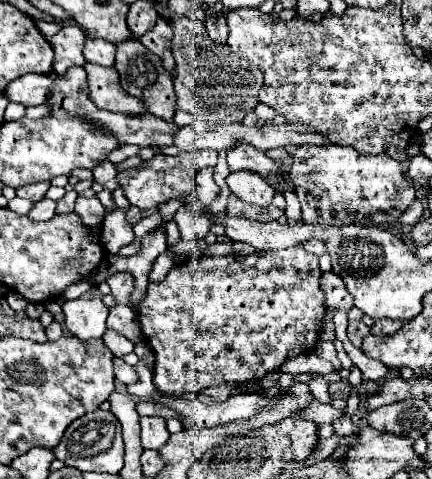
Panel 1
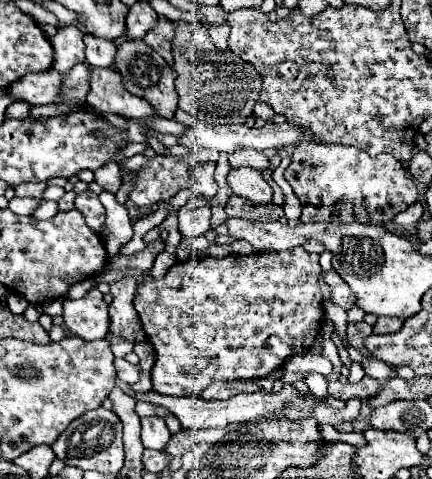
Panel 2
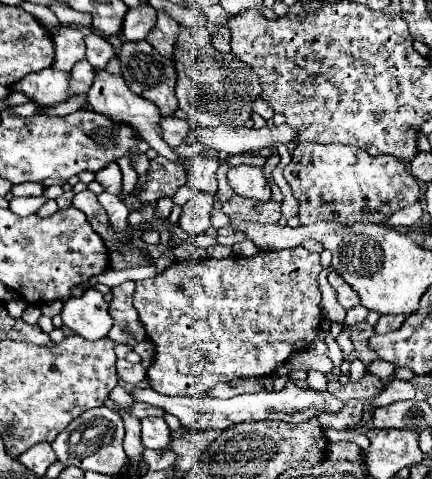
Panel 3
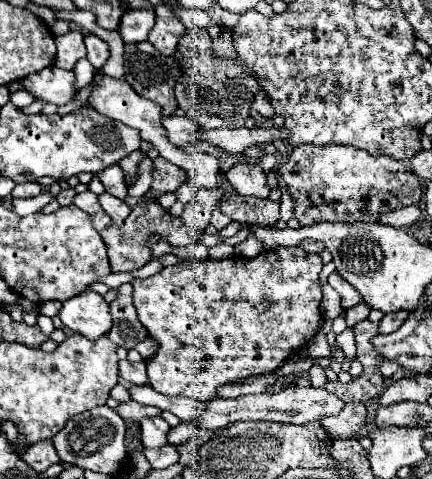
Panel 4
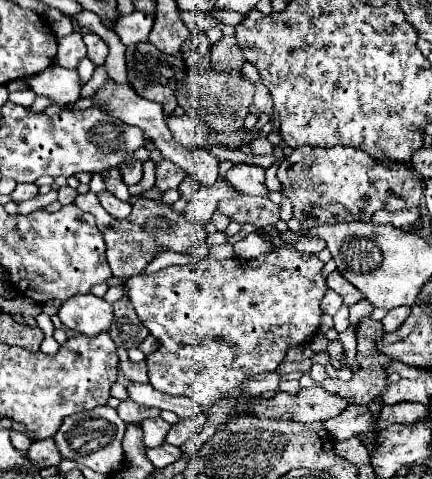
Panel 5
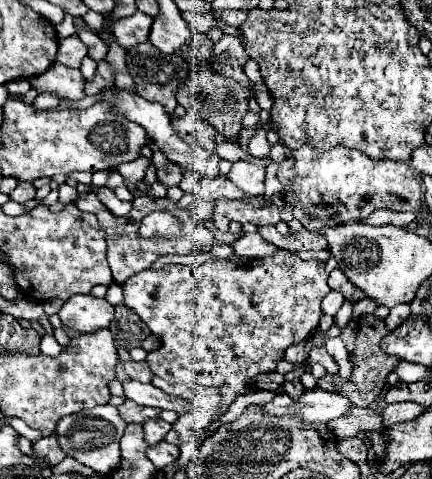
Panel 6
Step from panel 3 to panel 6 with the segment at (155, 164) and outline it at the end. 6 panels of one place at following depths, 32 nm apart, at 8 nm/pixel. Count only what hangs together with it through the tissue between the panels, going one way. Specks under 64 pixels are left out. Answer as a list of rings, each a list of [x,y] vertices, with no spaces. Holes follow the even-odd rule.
[[[168,164],[166,168],[160,168],[158,170],[158,180],[164,184],[164,186],[174,186],[174,184],[180,184],[180,166],[178,164]]]

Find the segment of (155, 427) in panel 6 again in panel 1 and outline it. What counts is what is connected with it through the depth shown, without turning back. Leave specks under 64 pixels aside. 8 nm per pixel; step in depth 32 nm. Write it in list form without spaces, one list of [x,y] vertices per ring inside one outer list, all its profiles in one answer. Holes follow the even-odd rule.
[[[140,418],[140,426],[142,426],[140,438],[142,438],[144,448],[160,450],[170,438],[164,418]]]

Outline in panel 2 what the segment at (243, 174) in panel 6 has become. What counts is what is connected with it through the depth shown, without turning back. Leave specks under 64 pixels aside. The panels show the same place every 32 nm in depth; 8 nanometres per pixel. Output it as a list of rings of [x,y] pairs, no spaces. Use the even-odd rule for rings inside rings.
[[[234,168],[228,172],[228,186],[236,196],[242,196],[256,204],[268,204],[272,200],[272,188],[264,180],[260,170]]]

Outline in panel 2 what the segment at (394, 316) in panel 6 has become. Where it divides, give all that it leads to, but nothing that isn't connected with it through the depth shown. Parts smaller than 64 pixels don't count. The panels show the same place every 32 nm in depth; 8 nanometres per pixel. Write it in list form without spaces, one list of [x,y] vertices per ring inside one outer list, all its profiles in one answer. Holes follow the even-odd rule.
[[[382,316],[378,318],[378,322],[374,324],[374,332],[376,334],[386,334],[386,332],[396,332],[398,328],[402,328],[404,320],[400,318],[392,318],[392,316]]]

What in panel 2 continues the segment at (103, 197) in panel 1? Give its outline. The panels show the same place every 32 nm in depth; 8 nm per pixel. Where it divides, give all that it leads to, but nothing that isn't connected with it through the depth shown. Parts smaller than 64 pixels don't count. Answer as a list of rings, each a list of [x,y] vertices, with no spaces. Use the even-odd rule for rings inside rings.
[[[102,192],[100,196],[102,206],[106,208],[106,228],[108,228],[108,238],[104,240],[104,246],[108,250],[108,254],[112,256],[114,252],[120,250],[122,244],[130,242],[132,238],[132,224],[128,218],[128,210],[124,204],[120,204],[116,200],[114,194],[110,192]]]

